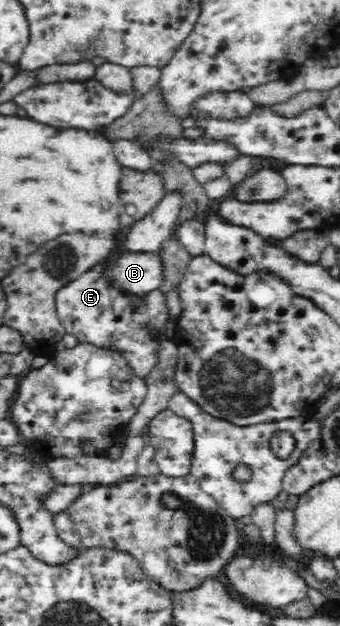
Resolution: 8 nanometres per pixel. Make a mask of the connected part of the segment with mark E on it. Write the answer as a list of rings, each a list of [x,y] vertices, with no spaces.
[[[102,263],[95,265],[89,271],[80,274],[71,282],[66,282],[62,287],[59,287],[55,294],[55,309],[62,326],[66,333],[73,334],[80,342],[91,342],[95,345],[107,347],[107,349],[119,349],[123,351],[124,356],[130,362],[132,370],[138,376],[144,376],[145,380],[149,380],[147,374],[149,370],[155,366],[155,351],[160,340],[153,339],[151,330],[159,328],[165,330],[165,324],[169,318],[169,310],[166,305],[166,298],[159,290],[153,290],[146,299],[146,306],[141,307],[141,303],[129,295],[123,295],[117,288],[111,288],[106,281],[106,278],[100,274],[102,271]]]

